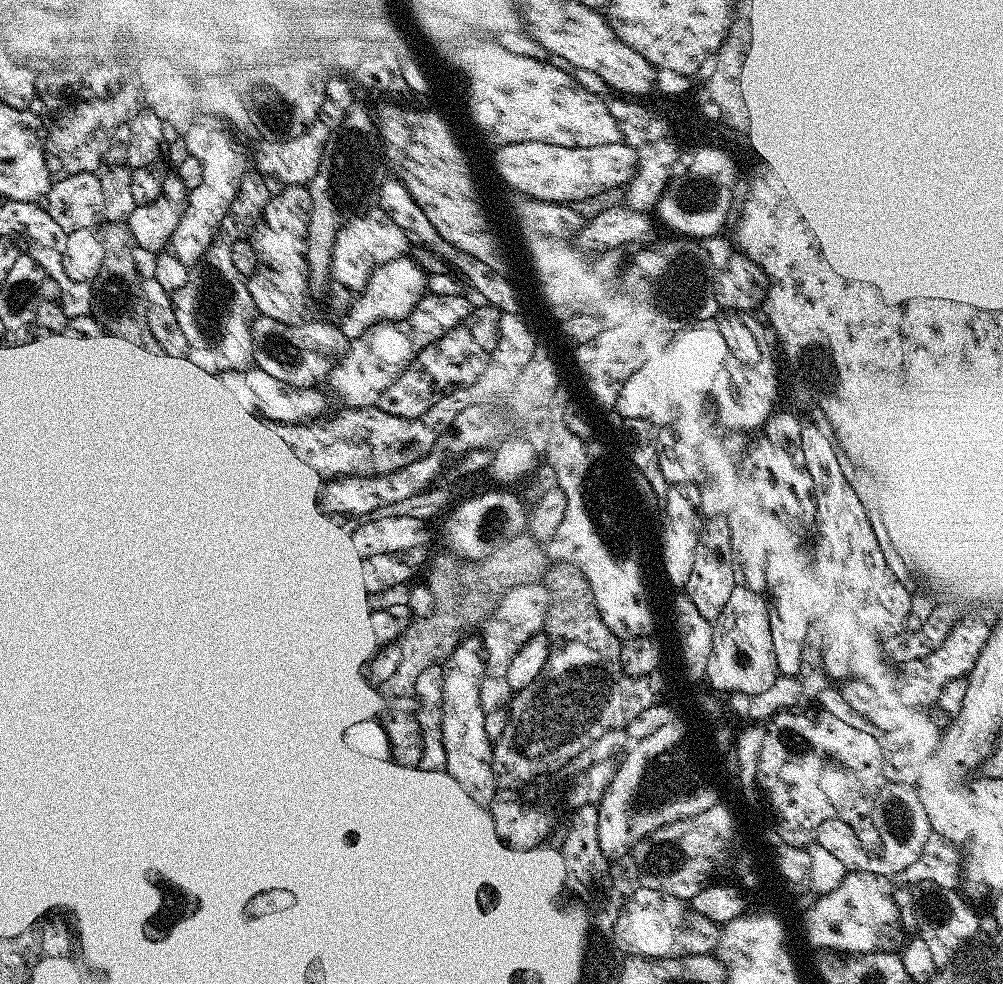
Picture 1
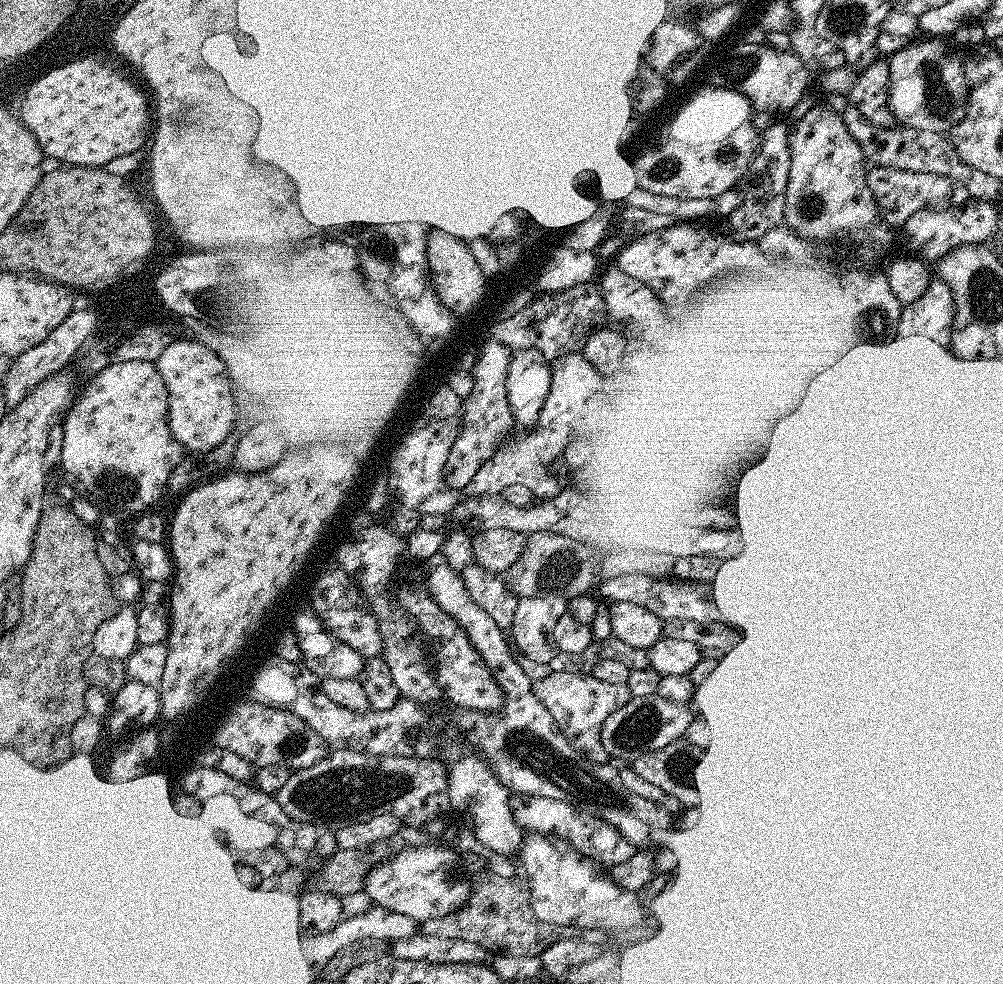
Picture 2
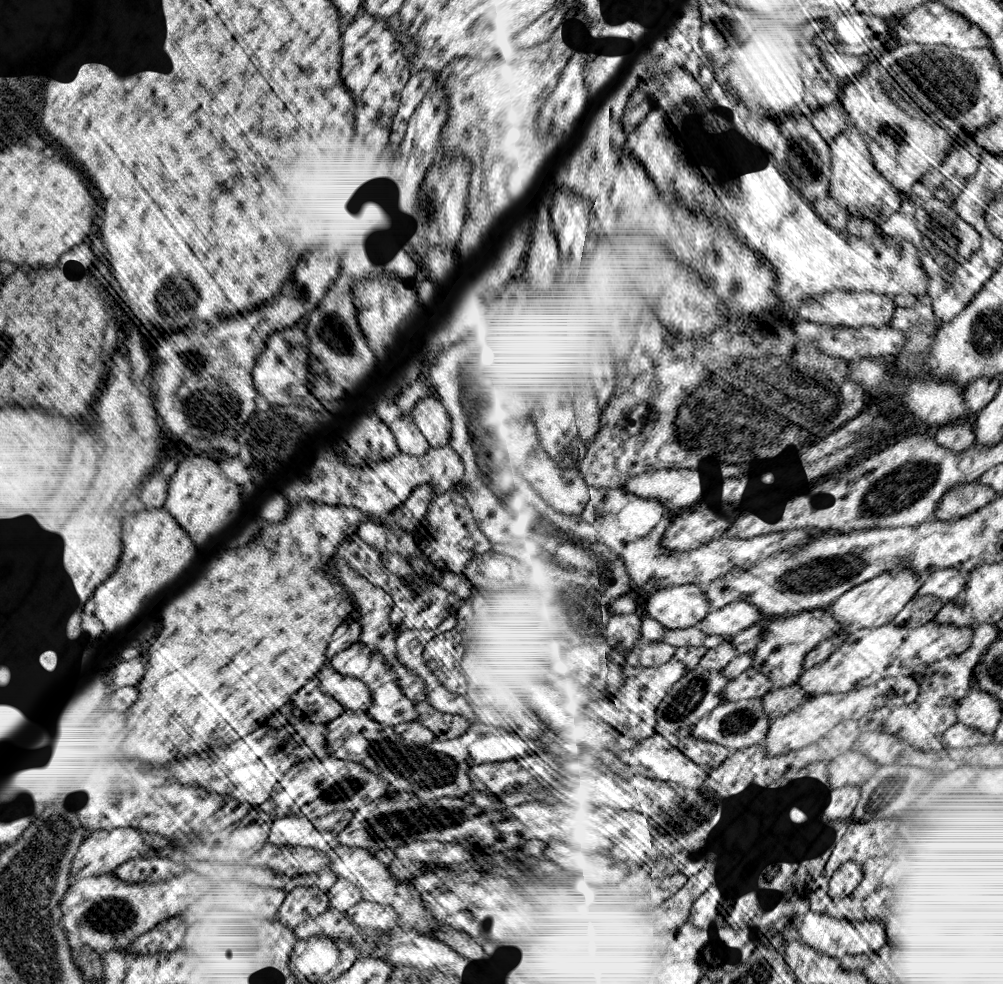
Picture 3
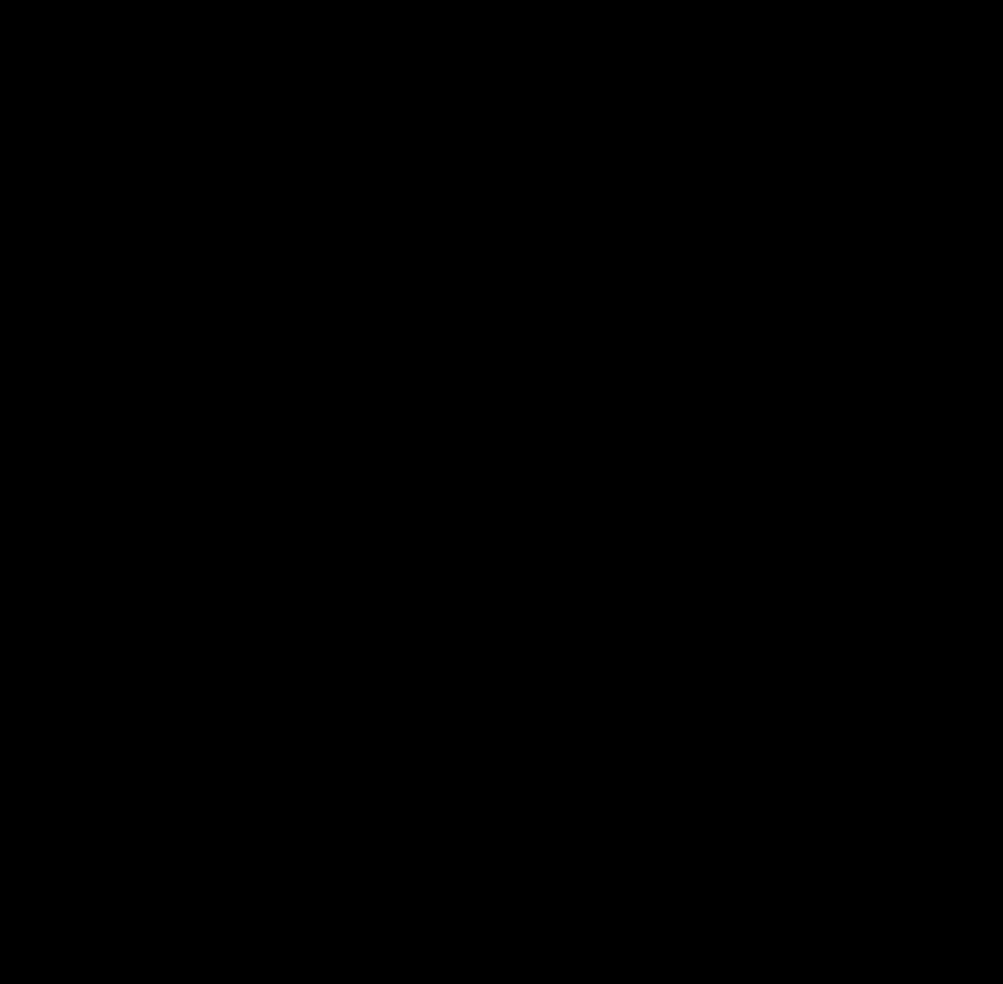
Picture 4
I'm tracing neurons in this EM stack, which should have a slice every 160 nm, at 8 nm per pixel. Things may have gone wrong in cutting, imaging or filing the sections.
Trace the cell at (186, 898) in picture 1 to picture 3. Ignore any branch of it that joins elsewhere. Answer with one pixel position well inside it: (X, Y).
(980, 711)

